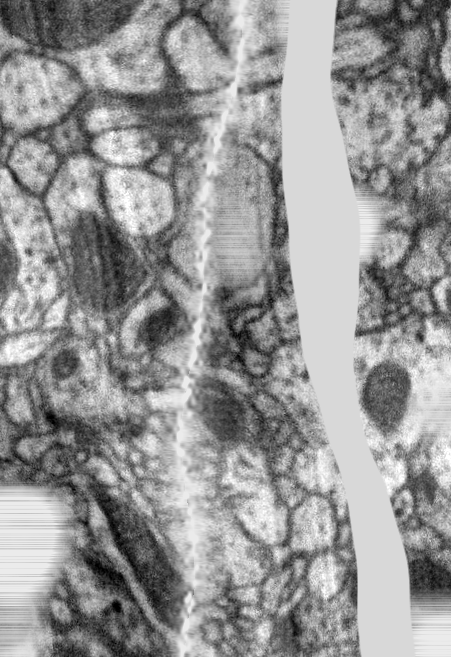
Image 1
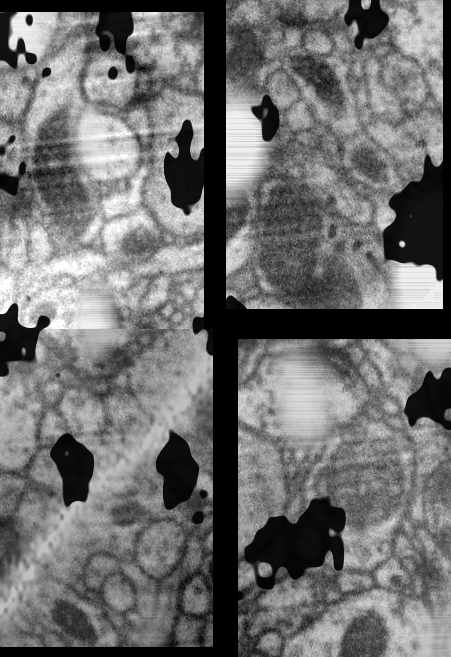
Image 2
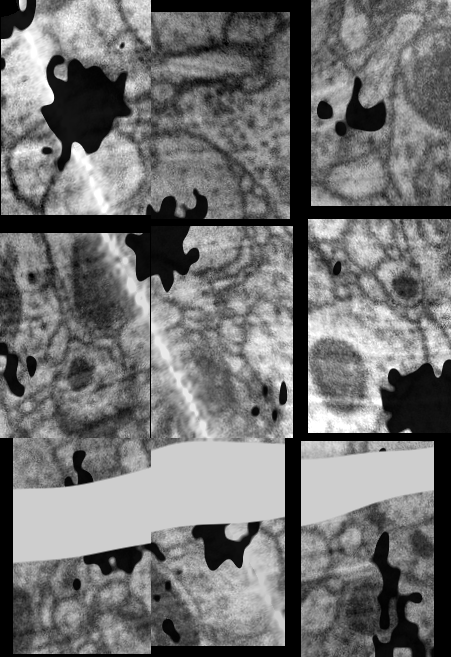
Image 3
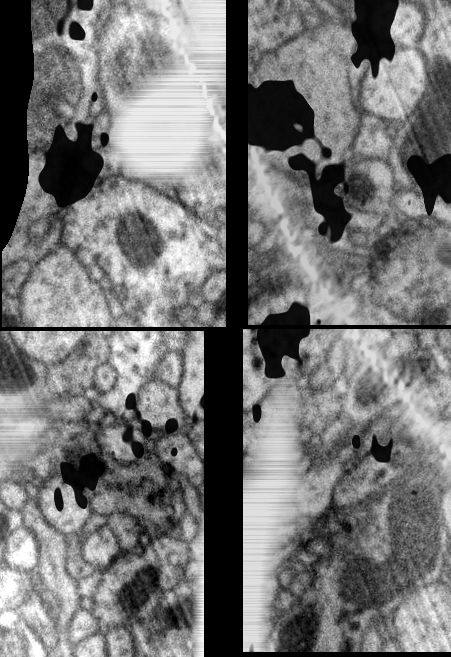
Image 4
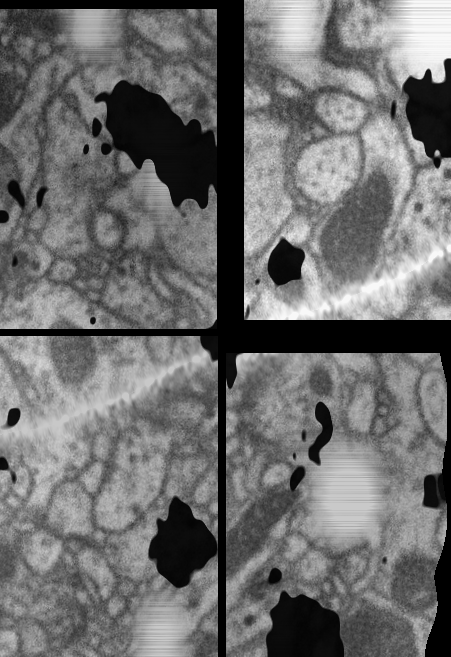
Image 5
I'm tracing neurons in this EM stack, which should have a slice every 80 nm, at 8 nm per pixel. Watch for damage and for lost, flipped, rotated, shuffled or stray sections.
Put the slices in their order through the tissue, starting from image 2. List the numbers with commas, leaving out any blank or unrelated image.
2, 4, 5, 1, 3

